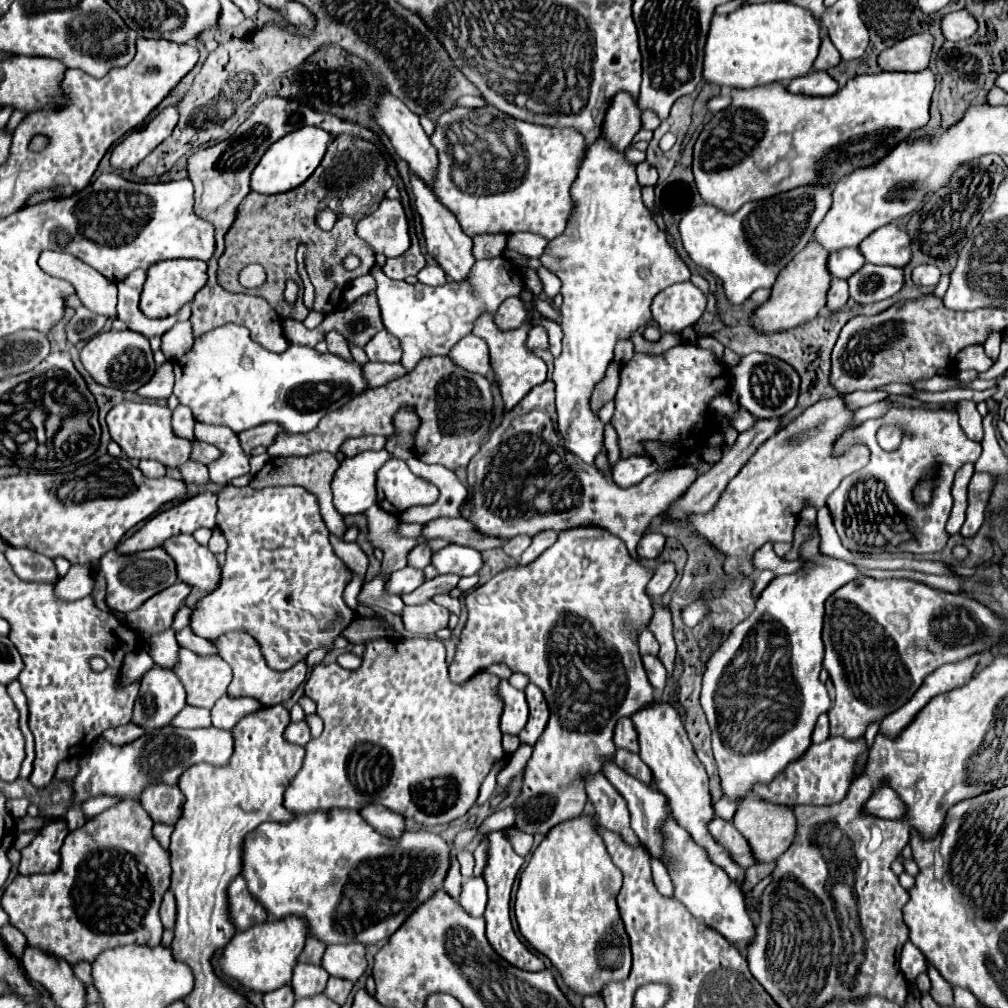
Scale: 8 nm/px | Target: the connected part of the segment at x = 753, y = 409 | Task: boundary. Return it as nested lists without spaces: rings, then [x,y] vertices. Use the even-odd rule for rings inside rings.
[[[750,353],[744,355],[740,365],[732,369],[732,389],[738,391],[740,405],[750,411],[758,419],[774,419],[782,417],[796,407],[800,377],[798,373],[784,361],[764,355],[764,353]]]

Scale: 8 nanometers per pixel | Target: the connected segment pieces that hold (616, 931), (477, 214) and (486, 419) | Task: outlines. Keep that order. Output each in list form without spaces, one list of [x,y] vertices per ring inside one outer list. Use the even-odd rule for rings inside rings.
[[[576,817],[556,825],[534,851],[530,863],[520,875],[516,893],[516,921],[524,939],[542,955],[546,955],[560,971],[564,983],[580,995],[594,995],[608,981],[622,981],[630,973],[632,955],[630,941],[620,919],[616,895],[622,887],[622,873],[612,863],[604,839],[600,839],[592,817]]]
[[[456,107],[452,111],[442,113],[436,123],[436,131],[430,137],[432,145],[438,149],[440,155],[440,167],[434,183],[434,193],[438,201],[456,215],[464,233],[470,237],[482,233],[518,231],[538,233],[546,239],[556,239],[558,235],[562,235],[570,215],[574,213],[570,187],[584,159],[584,135],[572,127],[558,129],[512,119],[508,125],[512,125],[510,129],[514,129],[516,135],[522,135],[522,149],[518,149],[520,153],[516,153],[514,143],[514,163],[510,163],[506,179],[488,179],[488,171],[480,165],[472,165],[472,161],[460,167],[452,153],[452,139],[448,139],[450,131],[456,131],[462,121],[468,119],[470,111],[472,109]]]
[[[424,357],[420,363],[400,379],[394,379],[382,387],[368,389],[362,395],[350,399],[344,407],[324,415],[320,425],[308,435],[288,435],[280,433],[276,441],[268,447],[270,457],[288,457],[288,455],[312,455],[318,451],[336,453],[340,445],[350,437],[364,435],[394,435],[394,415],[402,407],[416,409],[420,417],[420,427],[414,435],[414,453],[424,463],[438,463],[452,471],[466,467],[480,451],[480,445],[488,441],[492,425],[492,381],[488,377],[462,371],[448,357]]]

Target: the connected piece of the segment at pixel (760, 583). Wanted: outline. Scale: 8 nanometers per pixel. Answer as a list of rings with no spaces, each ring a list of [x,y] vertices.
[[[764,570],[754,578],[753,585],[753,597],[756,598],[760,595],[760,593],[767,587],[767,585],[773,580],[775,574],[769,570]]]

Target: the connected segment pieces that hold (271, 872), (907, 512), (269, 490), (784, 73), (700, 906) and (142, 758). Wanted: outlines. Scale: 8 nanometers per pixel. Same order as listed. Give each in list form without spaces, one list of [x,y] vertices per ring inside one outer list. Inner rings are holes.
[[[324,809],[324,811],[312,811],[312,813],[304,813],[304,815],[296,815],[296,819],[292,819],[290,823],[262,823],[260,827],[256,827],[244,841],[244,869],[242,869],[242,877],[248,883],[250,893],[266,907],[266,911],[274,917],[274,919],[282,919],[286,915],[304,915],[310,923],[310,935],[324,941],[326,945],[332,943],[350,943],[350,941],[360,941],[364,945],[372,945],[378,941],[388,939],[390,935],[396,933],[396,929],[412,915],[412,911],[416,911],[416,907],[420,907],[420,903],[424,903],[426,899],[430,899],[438,889],[442,889],[442,881],[448,873],[450,867],[450,849],[452,845],[446,843],[440,835],[432,835],[432,833],[410,833],[406,831],[404,837],[400,839],[388,839],[382,837],[372,825],[368,825],[358,811],[352,809]],[[426,861],[432,863],[432,867],[426,867]]]
[[[890,409],[880,419],[868,419],[856,429],[846,431],[838,441],[862,443],[870,449],[870,463],[846,477],[840,487],[830,493],[826,505],[830,509],[834,527],[842,539],[842,545],[848,551],[858,553],[938,553],[948,541],[948,533],[944,529],[950,511],[952,511],[952,481],[954,473],[968,461],[976,461],[982,453],[982,445],[968,439],[958,423],[956,411],[924,411],[924,409]],[[896,423],[906,427],[910,433],[904,437],[900,449],[894,453],[880,451],[876,445],[876,429],[880,425]],[[932,465],[940,465],[936,471],[936,491],[932,503],[928,507],[920,507],[912,499],[912,491]]]
[[[224,485],[218,493],[218,527],[228,541],[226,563],[216,591],[202,597],[192,609],[192,631],[214,641],[228,631],[244,629],[258,639],[264,659],[274,671],[288,671],[314,649],[324,647],[332,651],[334,639],[350,625],[356,611],[342,597],[348,583],[340,583],[340,577],[348,581],[352,573],[333,550],[329,531],[318,517],[316,497],[302,487],[266,487],[256,491],[252,487]]]
[[[752,3],[744,5],[730,15],[716,15],[710,25],[710,35],[706,41],[706,57],[704,57],[704,79],[708,83],[726,85],[726,87],[758,87],[768,85],[772,81],[792,81],[796,77],[806,75],[812,69],[814,59],[820,49],[820,25],[812,11],[782,3]]]
[[[672,817],[664,825],[664,833],[668,839],[666,855],[670,855],[670,861],[674,861],[674,869],[668,869],[668,873],[676,887],[674,893],[676,899],[682,901],[696,919],[704,921],[710,929],[718,931],[724,939],[728,939],[728,943],[732,943],[744,953],[746,947],[752,943],[752,939],[756,937],[756,933],[754,933],[754,921],[744,907],[744,895],[738,883],[734,883],[720,867],[710,863],[706,851],[698,847],[688,835],[688,831],[684,831]]]
[[[206,727],[206,729],[160,729],[156,737],[140,737],[126,745],[112,745],[99,737],[86,757],[80,759],[80,771],[74,777],[74,801],[82,803],[98,795],[114,795],[122,799],[138,799],[142,789],[150,783],[176,785],[178,777],[194,763],[226,765],[232,757],[234,739],[230,731]]]

